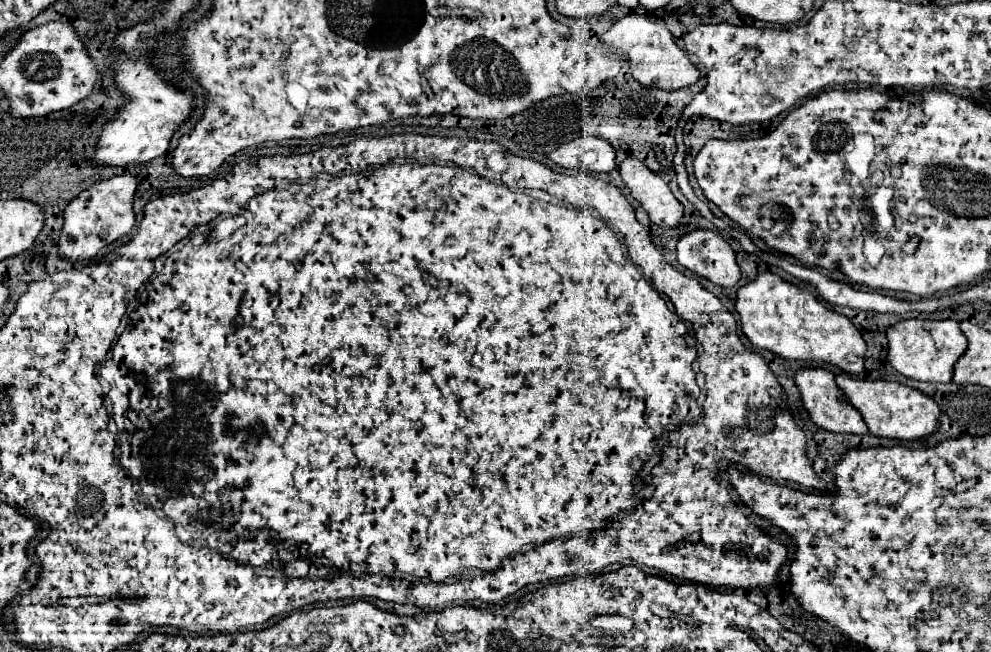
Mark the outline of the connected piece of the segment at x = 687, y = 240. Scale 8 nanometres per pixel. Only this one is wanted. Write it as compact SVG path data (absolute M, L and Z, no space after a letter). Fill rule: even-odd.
M693 230L677 244L677 260L697 276L719 286L735 286L739 282L739 266L729 242L713 230Z

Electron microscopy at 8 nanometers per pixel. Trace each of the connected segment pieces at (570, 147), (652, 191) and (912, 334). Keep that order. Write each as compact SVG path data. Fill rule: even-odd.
M587 134L559 146L555 152L549 154L549 158L569 170L611 172L617 168L615 148L607 140Z
M627 158L619 164L621 178L629 194L643 206L651 222L661 228L675 228L681 222L683 206L669 190L667 182L651 172L637 158Z
M899 320L887 328L891 366L907 378L921 382L949 382L953 364L967 350L967 340L955 320Z

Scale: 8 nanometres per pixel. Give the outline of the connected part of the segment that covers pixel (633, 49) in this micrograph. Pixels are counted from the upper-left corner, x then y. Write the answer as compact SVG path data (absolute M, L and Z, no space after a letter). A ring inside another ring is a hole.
M629 14L621 20L617 20L603 36L601 40L613 48L613 50L623 50L629 56L629 66L631 74L635 80L639 80L643 86L657 86L663 90L677 90L695 84L701 74L699 68L687 58L687 54L675 44L671 32L657 24L651 22L647 16L639 14Z

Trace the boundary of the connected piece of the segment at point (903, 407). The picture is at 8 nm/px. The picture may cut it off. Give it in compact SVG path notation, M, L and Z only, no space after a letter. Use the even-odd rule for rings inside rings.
M837 374L835 382L851 406L859 410L869 432L875 436L893 440L917 440L933 434L939 428L939 406L917 388L887 380L855 380L849 374Z

